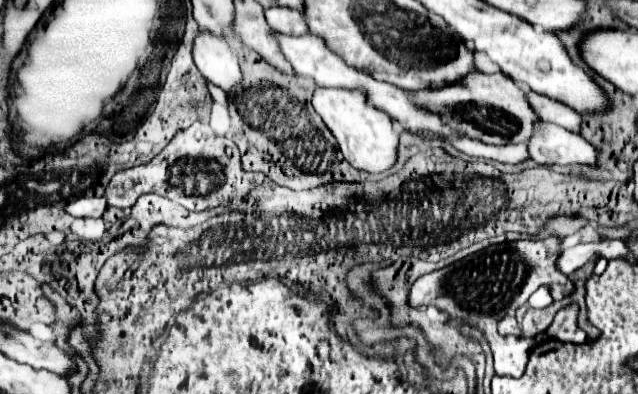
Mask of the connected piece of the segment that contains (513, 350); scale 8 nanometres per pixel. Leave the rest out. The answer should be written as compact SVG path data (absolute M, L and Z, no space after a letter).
M546 236L542 240L512 240L488 246L442 270L424 274L410 288L410 304L434 304L440 310L446 310L450 318L464 318L466 322L482 328L492 346L496 374L520 378L528 364L530 346L508 346L506 338L496 332L496 324L508 308L510 312L520 308L542 284L550 286L554 300L562 300L574 292L574 282L562 274L556 264L560 244L562 240L558 236Z

